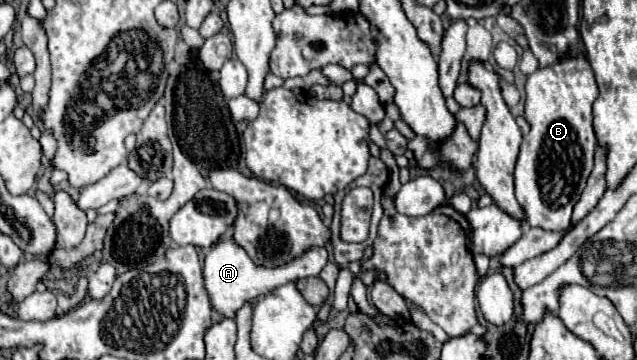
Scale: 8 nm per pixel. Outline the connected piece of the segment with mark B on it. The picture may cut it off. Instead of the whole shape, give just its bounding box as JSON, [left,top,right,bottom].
[514,53,598,231]

